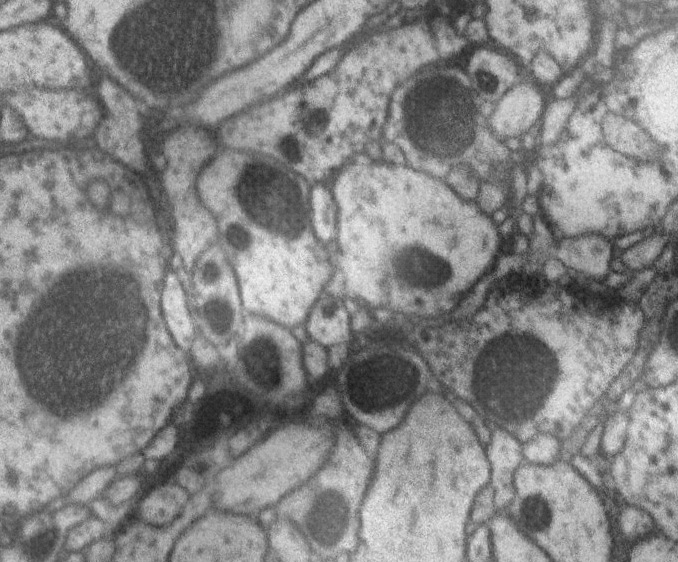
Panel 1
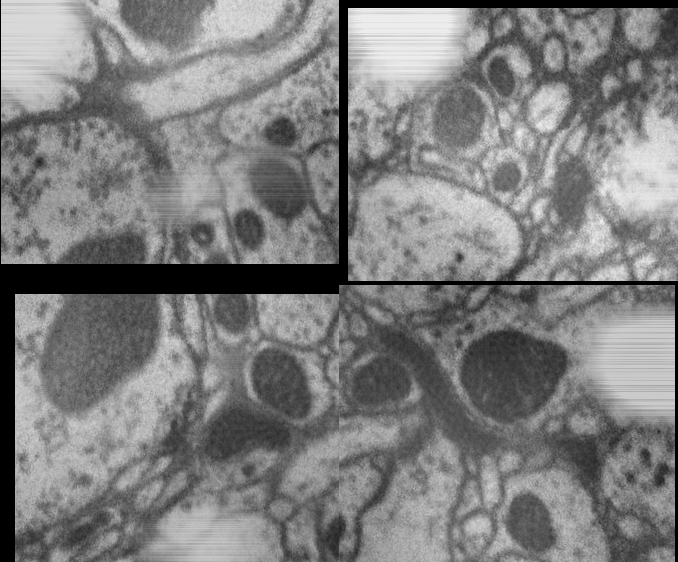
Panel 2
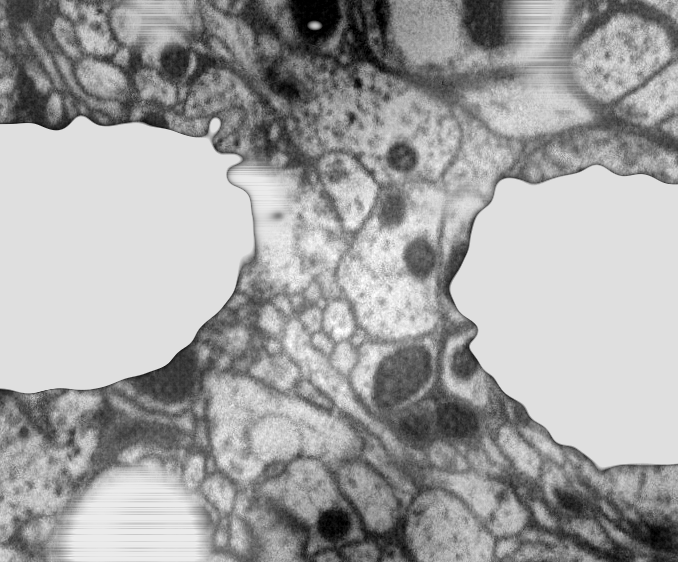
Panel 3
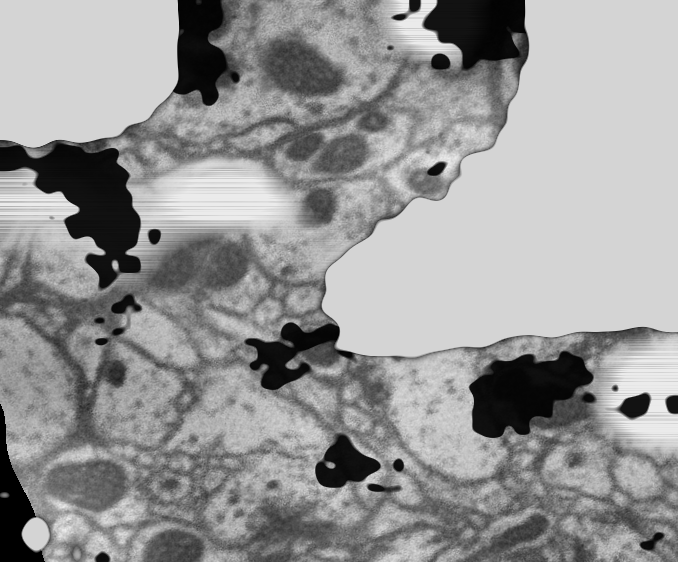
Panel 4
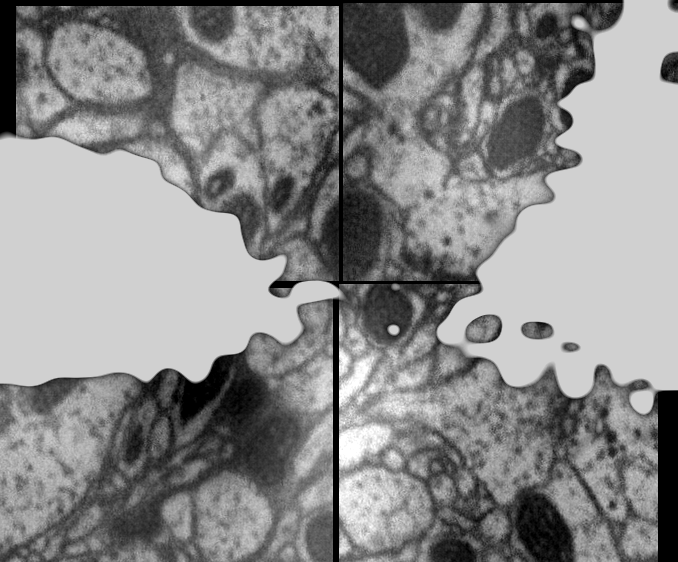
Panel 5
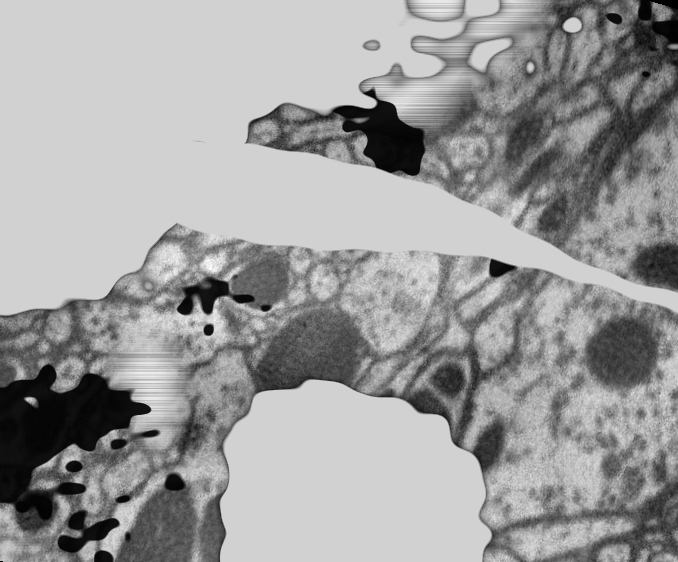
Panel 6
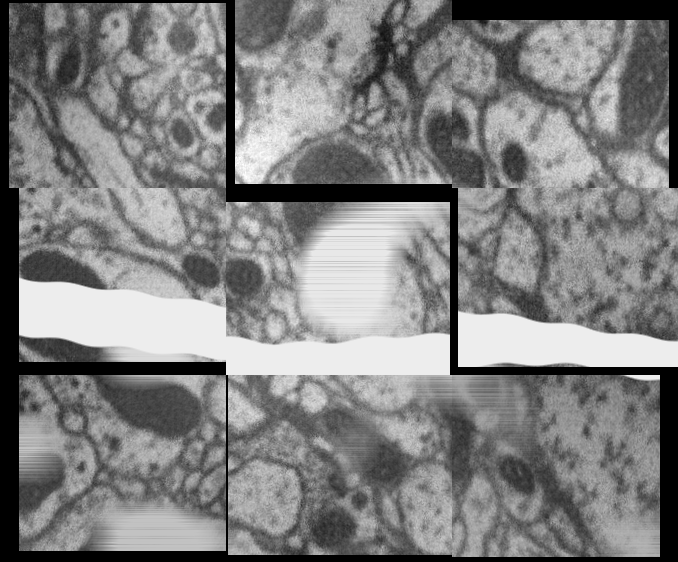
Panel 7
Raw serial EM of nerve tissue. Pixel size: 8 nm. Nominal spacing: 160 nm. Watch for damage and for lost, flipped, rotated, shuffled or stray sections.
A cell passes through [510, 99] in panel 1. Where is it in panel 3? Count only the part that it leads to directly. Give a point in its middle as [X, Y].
[101, 79]

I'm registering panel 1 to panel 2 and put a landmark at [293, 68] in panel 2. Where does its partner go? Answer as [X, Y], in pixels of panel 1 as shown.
[293, 85]

